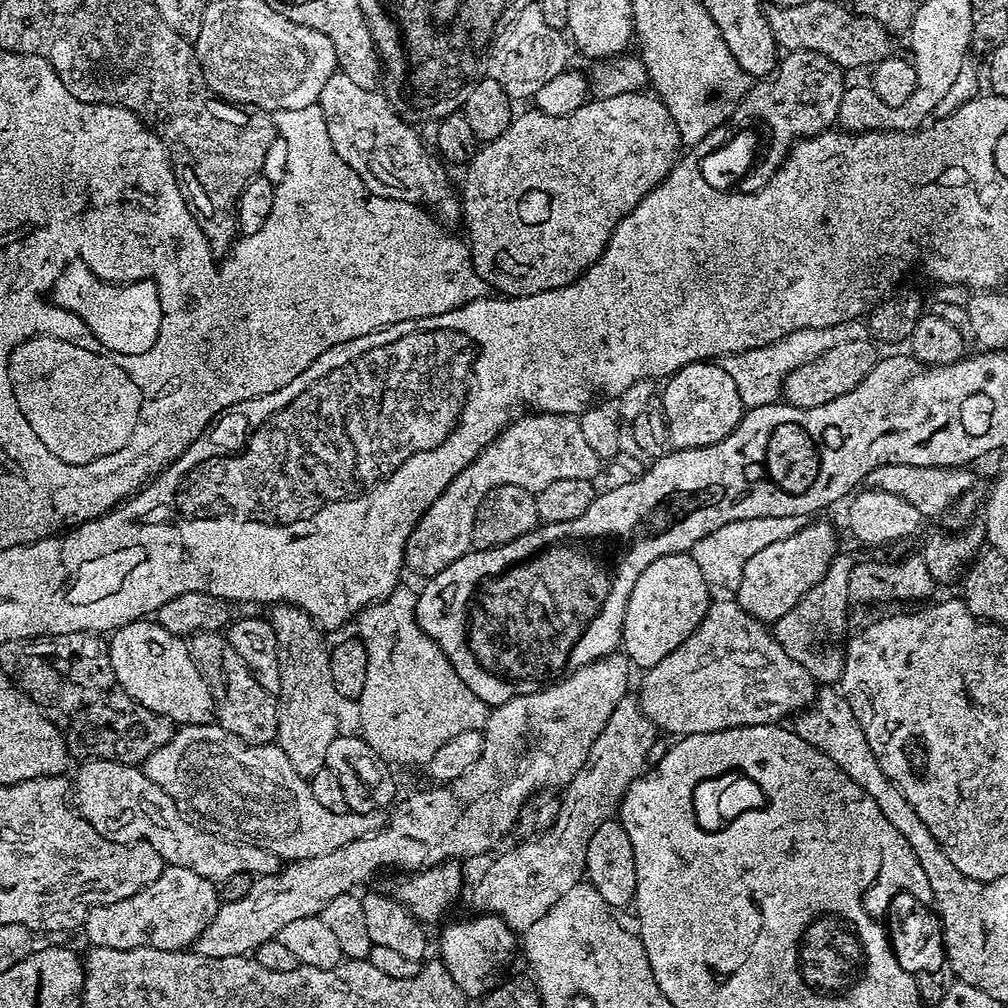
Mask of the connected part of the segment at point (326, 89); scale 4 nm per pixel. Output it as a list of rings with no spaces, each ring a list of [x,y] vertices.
[[[337,70],[330,78],[326,78],[326,86],[322,86],[318,103],[338,158],[342,158],[342,162],[346,162],[350,170],[362,178],[375,196],[436,210],[440,196],[451,194],[449,169],[433,155],[421,133],[392,109],[383,91],[357,86],[351,78],[346,78],[344,72]]]

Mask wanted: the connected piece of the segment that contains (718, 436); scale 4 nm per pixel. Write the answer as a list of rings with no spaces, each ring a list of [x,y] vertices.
[[[699,360],[682,366],[663,381],[658,403],[664,410],[673,449],[714,446],[714,442],[722,442],[730,435],[744,417],[746,409],[737,377],[720,364],[723,363]]]

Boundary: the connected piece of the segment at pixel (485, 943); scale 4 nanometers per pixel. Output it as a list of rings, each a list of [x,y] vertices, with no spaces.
[[[476,914],[473,920],[460,920],[440,936],[439,959],[443,960],[450,978],[469,998],[483,998],[501,983],[500,975],[512,960],[512,951],[518,948],[517,933],[506,926],[503,916]]]

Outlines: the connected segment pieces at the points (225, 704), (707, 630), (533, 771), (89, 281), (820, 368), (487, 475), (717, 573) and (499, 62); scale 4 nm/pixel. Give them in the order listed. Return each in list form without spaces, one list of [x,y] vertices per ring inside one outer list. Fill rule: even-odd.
[[[196,632],[188,646],[206,686],[210,686],[216,703],[215,723],[248,744],[271,744],[278,734],[278,700],[254,678],[250,666],[230,646],[224,632]]]
[[[713,599],[694,634],[690,634],[682,646],[666,654],[662,662],[641,675],[644,677],[640,680],[638,699],[646,718],[653,720],[661,733],[673,732],[673,737],[679,738],[727,728],[780,724],[787,721],[784,719],[788,715],[791,717],[803,712],[816,698],[816,679],[806,670],[806,666],[798,666],[798,662],[786,654],[775,635],[764,628],[767,628],[765,621],[746,614],[735,599]]]
[[[604,656],[601,660],[582,666],[559,682],[539,688],[534,694],[522,694],[510,698],[510,702],[495,705],[489,711],[488,722],[482,729],[482,758],[478,758],[478,762],[474,762],[474,766],[470,766],[462,778],[450,784],[428,786],[432,788],[416,792],[404,801],[401,799],[391,809],[392,817],[387,817],[384,827],[371,836],[363,836],[338,850],[330,850],[330,854],[298,860],[281,867],[274,874],[253,879],[250,894],[238,898],[238,902],[221,903],[220,909],[214,914],[214,922],[210,922],[206,930],[198,934],[195,952],[202,954],[202,958],[234,958],[255,953],[262,942],[277,939],[282,926],[298,918],[319,916],[330,898],[352,892],[352,884],[366,883],[380,867],[405,868],[404,872],[411,874],[445,862],[460,862],[463,856],[480,856],[490,851],[508,831],[511,833],[515,829],[522,806],[535,792],[563,789],[574,778],[574,774],[578,774],[578,770],[582,770],[588,763],[588,751],[614,714],[614,706],[618,706],[623,696],[629,695],[628,668],[630,661],[627,656]]]
[[[69,261],[61,272],[50,277],[39,291],[38,306],[55,308],[74,316],[84,325],[87,344],[82,348],[98,354],[108,354],[112,362],[127,362],[133,357],[145,356],[159,344],[166,323],[163,311],[163,292],[155,276],[143,276],[129,281],[111,281],[99,277],[94,270],[80,261]]]
[[[871,339],[845,342],[832,350],[826,350],[824,356],[814,358],[805,365],[798,366],[788,373],[782,381],[782,396],[787,404],[795,408],[813,408],[826,406],[826,402],[834,402],[834,398],[842,398],[842,394],[850,394],[870,370],[874,370],[878,359],[877,345]]]
[[[533,411],[532,416],[517,415],[508,427],[487,444],[468,465],[454,477],[450,486],[434,498],[430,510],[422,514],[410,534],[404,551],[404,563],[423,578],[437,576],[450,562],[458,562],[472,548],[472,527],[477,506],[498,486],[517,484],[530,493],[541,492],[550,482],[562,478],[595,481],[602,461],[582,434],[576,416]]]
[[[791,515],[777,518],[750,518],[739,522],[730,522],[726,526],[702,538],[701,542],[694,545],[691,556],[702,570],[702,578],[713,588],[728,588],[735,590],[742,582],[742,570],[746,570],[746,562],[758,554],[763,547],[771,543],[780,542],[783,538],[790,538],[804,525],[803,517]]]
[[[539,3],[526,5],[512,21],[510,20],[494,37],[494,43],[486,57],[486,76],[487,79],[498,82],[498,86],[506,90],[513,102],[531,101],[538,94],[538,90],[542,90],[542,86],[550,82],[550,78],[562,74],[569,67],[570,44],[562,35],[561,29],[546,26],[546,22],[542,22]]]

